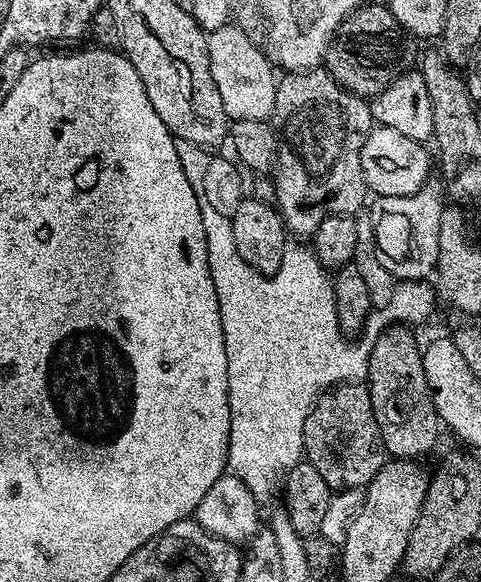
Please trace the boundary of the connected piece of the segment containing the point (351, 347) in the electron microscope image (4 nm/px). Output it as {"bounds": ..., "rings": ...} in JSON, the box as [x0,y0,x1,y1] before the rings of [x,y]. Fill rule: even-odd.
{"bounds":[186,154,436,497],"rings":[[[186,154],[186,176],[188,185],[198,198],[200,205],[200,221],[204,221],[204,237],[208,245],[208,269],[212,273],[212,285],[216,289],[216,297],[220,305],[220,325],[224,329],[224,353],[228,357],[228,401],[230,405],[230,444],[226,446],[226,465],[229,474],[241,481],[255,497],[266,495],[287,471],[291,471],[303,458],[302,433],[294,429],[290,435],[290,427],[278,416],[278,411],[270,403],[286,403],[290,395],[286,387],[306,387],[307,404],[318,402],[318,396],[347,381],[362,381],[366,378],[368,361],[370,360],[371,341],[378,338],[391,325],[415,325],[422,323],[434,311],[436,303],[436,287],[430,281],[398,281],[395,282],[392,301],[381,309],[375,310],[366,320],[364,335],[368,339],[359,338],[351,341],[342,334],[336,317],[336,301],[334,300],[334,284],[327,268],[314,256],[309,246],[287,246],[284,261],[274,275],[261,275],[252,269],[236,253],[236,237],[232,237],[231,216],[216,213],[208,197],[204,197],[203,170],[208,169],[205,160],[197,154]]]}

